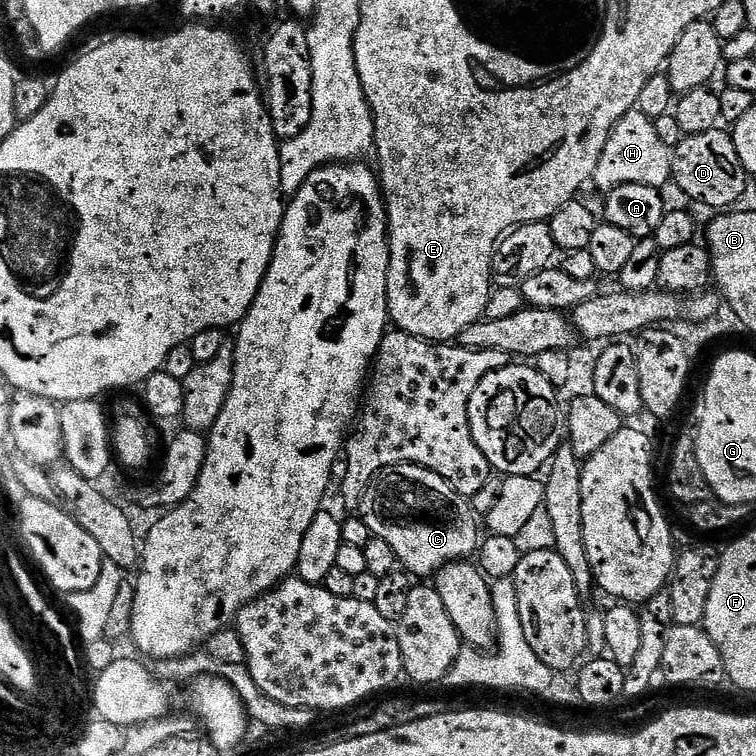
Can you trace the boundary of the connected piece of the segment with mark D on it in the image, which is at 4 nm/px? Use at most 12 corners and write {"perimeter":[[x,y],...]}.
{"perimeter":[[727,131],[684,136],[672,180],[728,210],[750,183]]}

